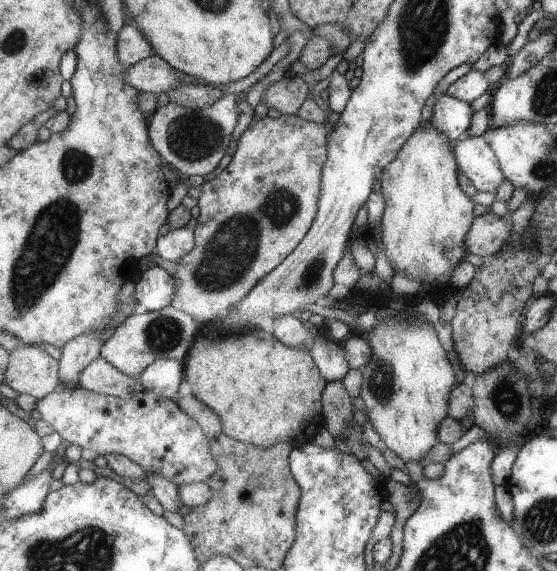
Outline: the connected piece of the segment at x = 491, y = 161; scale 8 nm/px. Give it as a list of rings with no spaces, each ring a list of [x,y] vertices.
[[[482,135],[454,141],[454,155],[458,166],[478,191],[495,195],[497,188],[505,182],[498,156]]]

